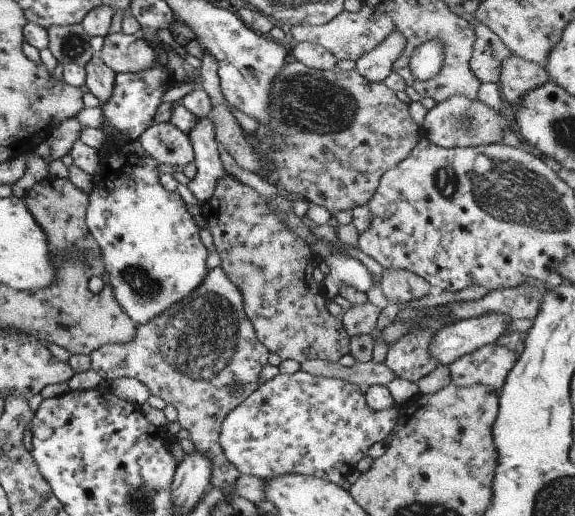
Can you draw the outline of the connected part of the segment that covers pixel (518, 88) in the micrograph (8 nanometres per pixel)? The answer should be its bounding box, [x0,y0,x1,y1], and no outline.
[498,55,547,106]

